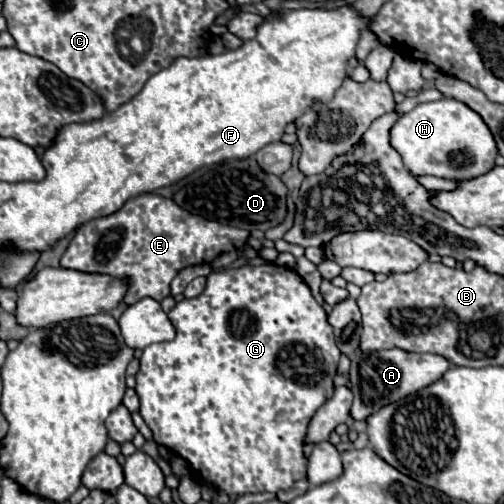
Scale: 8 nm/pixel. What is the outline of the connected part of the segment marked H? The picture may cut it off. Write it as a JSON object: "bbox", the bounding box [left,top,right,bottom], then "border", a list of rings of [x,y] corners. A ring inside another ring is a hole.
{"bbox":[389,98,497,182],"border":[[[453,98],[417,104],[411,112],[397,118],[389,140],[413,176],[431,174],[453,182],[465,182],[487,174],[495,166],[497,156],[497,144],[483,118]]]}

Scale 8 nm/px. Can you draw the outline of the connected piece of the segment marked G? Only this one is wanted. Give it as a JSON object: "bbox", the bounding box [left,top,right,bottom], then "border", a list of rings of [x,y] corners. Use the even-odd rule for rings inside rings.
{"bbox":[135,262,341,496],"border":[[[273,262],[261,266],[241,266],[211,272],[207,276],[205,290],[197,298],[185,298],[179,304],[175,304],[169,312],[169,320],[175,326],[177,336],[173,338],[173,342],[159,342],[147,346],[141,356],[141,368],[135,376],[135,392],[141,402],[139,414],[151,428],[155,442],[165,448],[171,448],[175,454],[185,458],[195,476],[199,478],[199,482],[209,482],[229,496],[241,496],[249,492],[277,492],[291,488],[297,480],[305,478],[307,458],[303,456],[303,438],[307,432],[307,424],[311,416],[317,412],[317,408],[321,408],[333,396],[333,378],[337,374],[337,362],[341,356],[339,348],[335,346],[333,328],[327,322],[327,314],[313,298],[313,292],[305,284],[305,280],[297,272],[277,266]]]}

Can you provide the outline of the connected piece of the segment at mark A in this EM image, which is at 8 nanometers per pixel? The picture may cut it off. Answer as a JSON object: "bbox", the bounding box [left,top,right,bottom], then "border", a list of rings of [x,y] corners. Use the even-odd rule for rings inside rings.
{"bbox":[351,348,449,420],"border":[[[399,348],[381,350],[381,352],[357,352],[351,358],[351,392],[353,392],[353,406],[351,416],[353,420],[365,420],[369,414],[375,414],[381,406],[389,402],[397,402],[433,382],[437,382],[449,368],[449,362],[439,354],[415,354],[405,352]]]}

